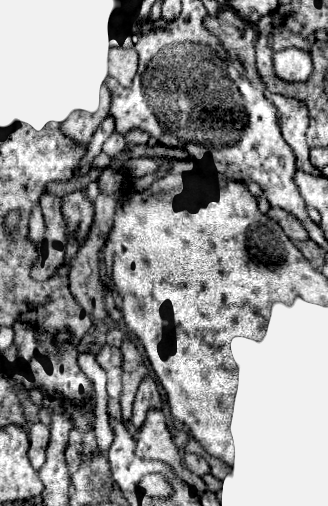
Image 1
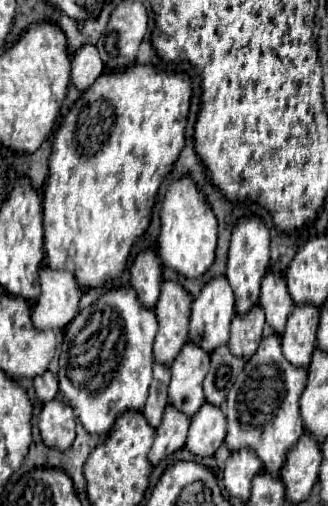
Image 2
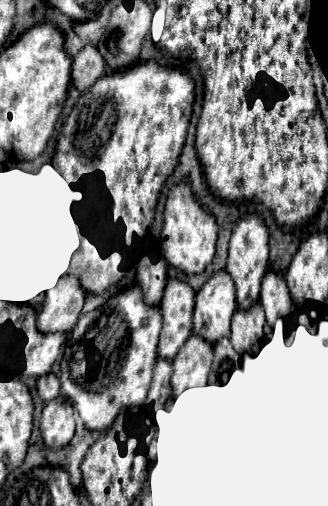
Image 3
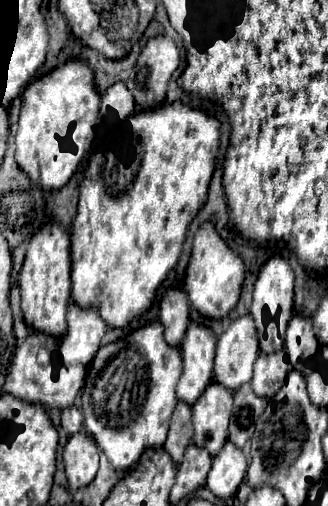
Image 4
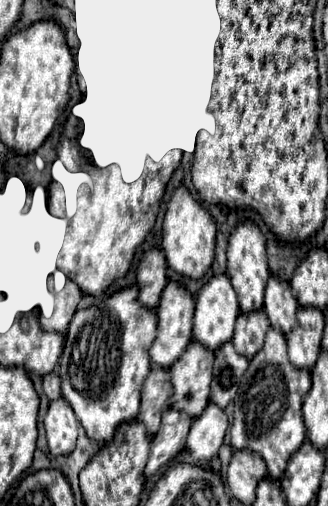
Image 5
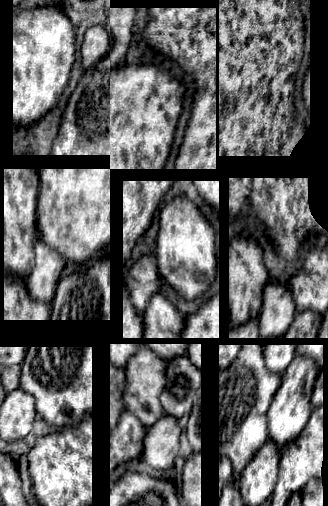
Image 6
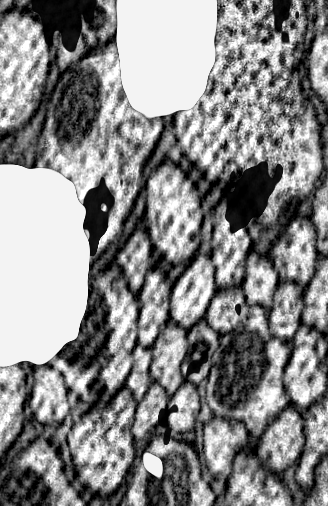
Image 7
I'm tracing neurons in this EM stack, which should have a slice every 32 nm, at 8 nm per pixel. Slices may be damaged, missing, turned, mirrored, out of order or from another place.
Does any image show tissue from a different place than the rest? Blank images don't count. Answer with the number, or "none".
1

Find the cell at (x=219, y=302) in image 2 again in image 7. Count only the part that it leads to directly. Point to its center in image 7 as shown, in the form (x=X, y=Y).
(x=192, y=292)

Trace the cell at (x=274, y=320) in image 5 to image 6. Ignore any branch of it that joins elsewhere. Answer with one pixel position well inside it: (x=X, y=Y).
(x=278, y=313)

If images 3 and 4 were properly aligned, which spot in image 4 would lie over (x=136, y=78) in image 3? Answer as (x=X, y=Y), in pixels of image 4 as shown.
(x=163, y=117)

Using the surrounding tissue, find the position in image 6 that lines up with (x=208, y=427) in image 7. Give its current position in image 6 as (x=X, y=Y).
(x=189, y=464)

